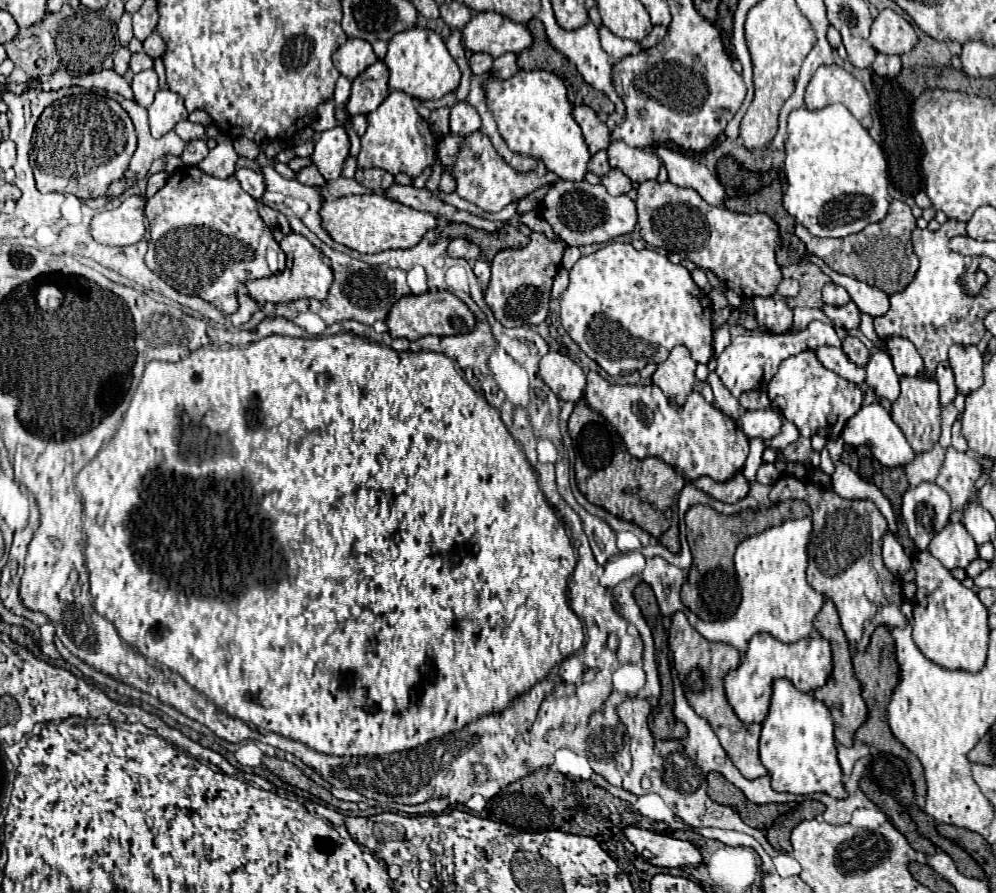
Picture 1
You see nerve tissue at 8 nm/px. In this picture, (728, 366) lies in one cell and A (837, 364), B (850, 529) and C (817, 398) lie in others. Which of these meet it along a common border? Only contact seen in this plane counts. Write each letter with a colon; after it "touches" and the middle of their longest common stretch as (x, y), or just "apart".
A: touches (826, 344)
B: apart
C: touches (781, 362)

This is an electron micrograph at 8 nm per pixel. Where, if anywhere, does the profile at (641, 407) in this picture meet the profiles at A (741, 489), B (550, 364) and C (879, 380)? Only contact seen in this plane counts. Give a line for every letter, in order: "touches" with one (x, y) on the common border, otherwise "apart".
A: touches (718, 481)
B: touches (585, 384)
C: apart

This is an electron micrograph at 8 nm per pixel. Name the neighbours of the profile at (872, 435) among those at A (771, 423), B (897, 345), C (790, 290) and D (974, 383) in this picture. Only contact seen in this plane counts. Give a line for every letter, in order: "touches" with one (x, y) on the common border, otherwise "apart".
A: apart
B: apart
C: apart
D: apart

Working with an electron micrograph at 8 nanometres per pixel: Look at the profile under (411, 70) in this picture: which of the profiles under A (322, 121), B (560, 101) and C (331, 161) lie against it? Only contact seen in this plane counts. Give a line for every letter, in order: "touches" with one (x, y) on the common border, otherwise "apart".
A: apart
B: apart
C: apart

